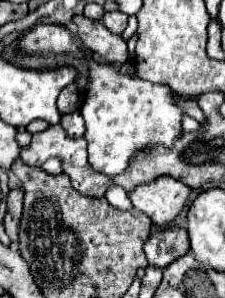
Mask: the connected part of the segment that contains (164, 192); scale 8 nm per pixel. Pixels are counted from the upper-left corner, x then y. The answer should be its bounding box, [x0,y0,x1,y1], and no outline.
[129,177,191,225]

